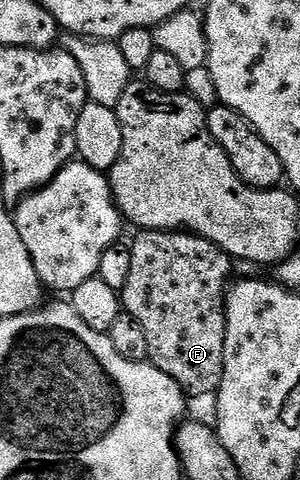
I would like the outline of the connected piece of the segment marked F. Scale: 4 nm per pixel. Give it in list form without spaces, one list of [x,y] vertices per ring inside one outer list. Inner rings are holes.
[[[146,229],[135,235],[137,237],[130,241],[130,279],[122,290],[123,312],[134,315],[134,319],[142,323],[142,331],[146,331],[146,343],[150,347],[148,361],[151,365],[170,375],[170,379],[174,379],[174,383],[178,383],[185,394],[215,394],[222,383],[226,355],[224,303],[233,280],[233,258],[213,241],[200,237],[197,233]]]

